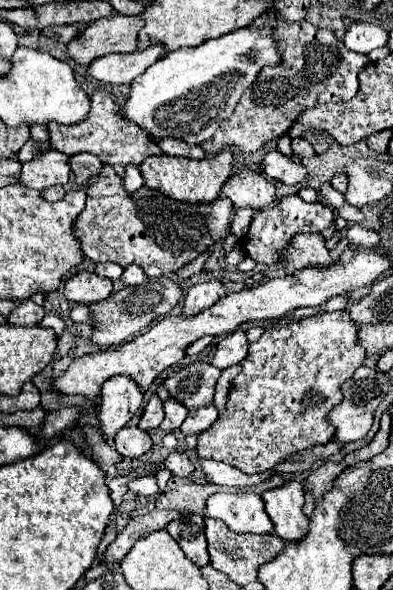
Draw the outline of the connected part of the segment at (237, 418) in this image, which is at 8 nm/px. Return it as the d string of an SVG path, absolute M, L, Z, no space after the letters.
M347 310L315 314L265 330L263 336L249 346L241 372L229 384L225 412L219 414L209 430L199 434L197 454L201 458L235 466L245 474L257 474L273 470L289 456L295 456L311 446L331 442L335 428L327 420L327 412L341 402L341 384L349 380L365 360L365 350L357 344L357 340L357 326Z

